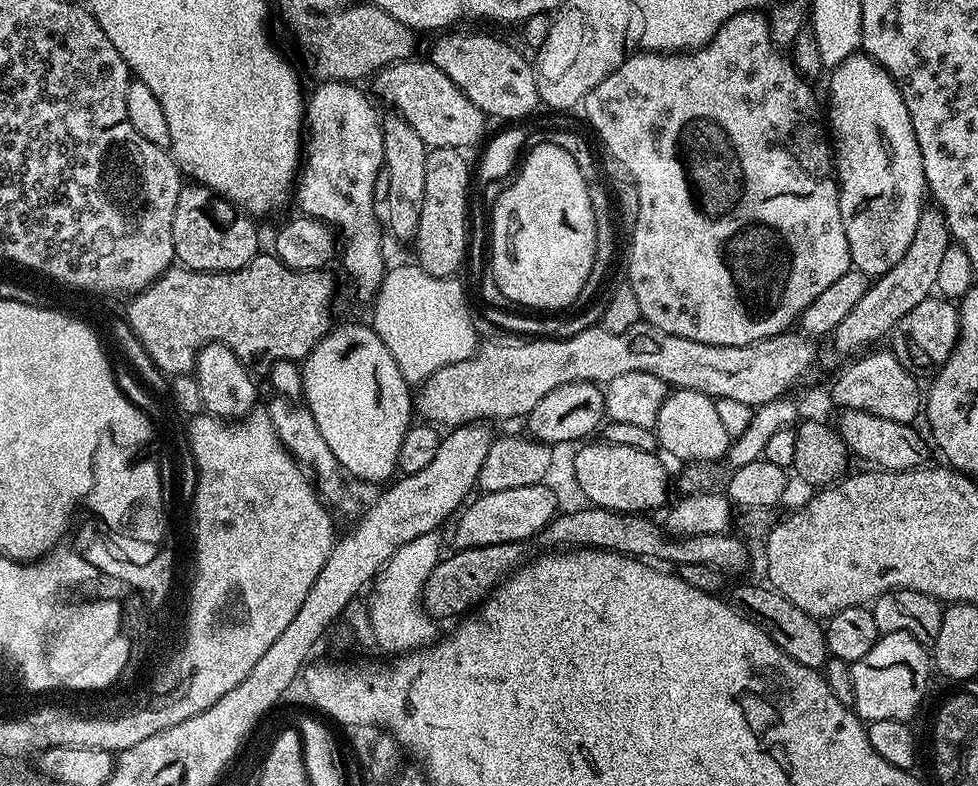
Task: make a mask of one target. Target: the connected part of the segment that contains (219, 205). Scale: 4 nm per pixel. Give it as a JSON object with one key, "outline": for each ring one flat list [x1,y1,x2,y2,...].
{"outline":[[184,186,180,189,180,197,174,206,172,219,172,241,176,251,175,259,183,267,195,272,233,272,246,266,261,251,260,236,245,213,239,211,235,204,229,204,222,196,203,186]]}

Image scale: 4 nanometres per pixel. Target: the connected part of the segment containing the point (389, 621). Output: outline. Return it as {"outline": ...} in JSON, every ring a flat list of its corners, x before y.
{"outline":[[439,535,419,536,397,550,380,569,371,585,372,601,367,601,368,621,372,624,372,640,391,654,415,652,435,641,437,621,424,610,424,583,434,566,442,559]]}

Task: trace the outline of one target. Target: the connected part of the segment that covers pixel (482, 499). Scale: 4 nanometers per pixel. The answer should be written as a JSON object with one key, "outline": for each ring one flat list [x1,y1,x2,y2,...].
{"outline":[[541,482,530,486,518,486,514,490,498,490,477,495,459,513,461,516,456,524,455,547,477,548,519,540,531,541,558,515,556,496,547,488,548,486,547,483]]}

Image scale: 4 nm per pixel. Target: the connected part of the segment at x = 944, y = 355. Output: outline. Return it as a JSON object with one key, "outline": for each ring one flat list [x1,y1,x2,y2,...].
{"outline":[[933,294,928,299,918,302,918,306,914,306,914,310,910,310,910,314,906,314,906,318,902,318,892,329,890,351,909,372,932,374,948,361,959,336,960,316,957,305,951,299]]}

